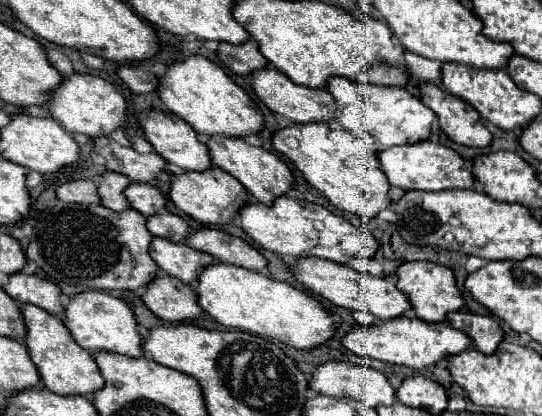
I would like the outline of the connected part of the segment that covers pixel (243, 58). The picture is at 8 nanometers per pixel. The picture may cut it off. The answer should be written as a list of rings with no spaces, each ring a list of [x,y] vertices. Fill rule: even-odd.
[[[247,40],[243,44],[229,44],[229,42],[221,42],[219,50],[217,50],[217,58],[235,74],[247,76],[253,70],[265,68],[267,60],[265,56],[259,52],[257,44],[253,40]]]

